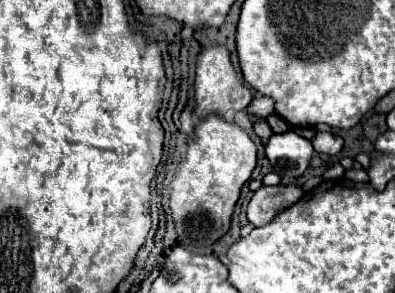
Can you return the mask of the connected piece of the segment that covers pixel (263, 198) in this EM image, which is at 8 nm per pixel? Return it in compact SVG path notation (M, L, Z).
M262 186L254 192L248 204L248 222L264 226L282 210L296 204L302 196L304 192L298 186Z

